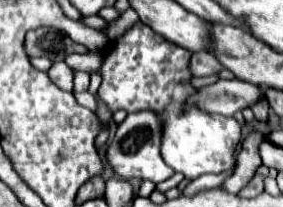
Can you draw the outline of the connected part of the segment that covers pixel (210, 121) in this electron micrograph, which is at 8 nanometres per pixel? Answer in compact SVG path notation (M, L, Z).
M135 24L125 36L121 36L109 52L103 54L101 86L97 96L113 110L137 112L137 110L155 110L163 116L163 146L161 156L167 166L175 172L181 172L187 180L193 180L201 174L213 172L221 174L233 170L235 150L241 142L241 126L235 118L205 114L197 108L185 110L185 98L193 94L193 88L185 84L189 74L191 52L165 40L147 24Z

